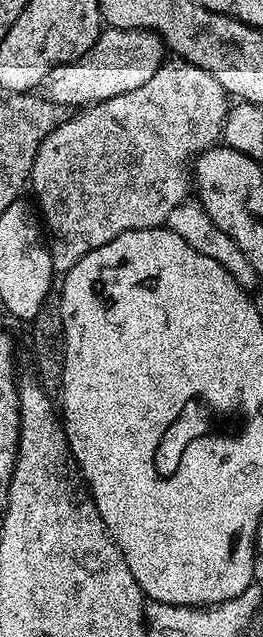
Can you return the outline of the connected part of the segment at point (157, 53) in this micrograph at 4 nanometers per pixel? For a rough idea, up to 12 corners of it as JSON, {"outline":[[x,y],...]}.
{"outline":[[102,28],[57,65],[44,96],[88,107],[143,87],[167,48],[147,29]]}

